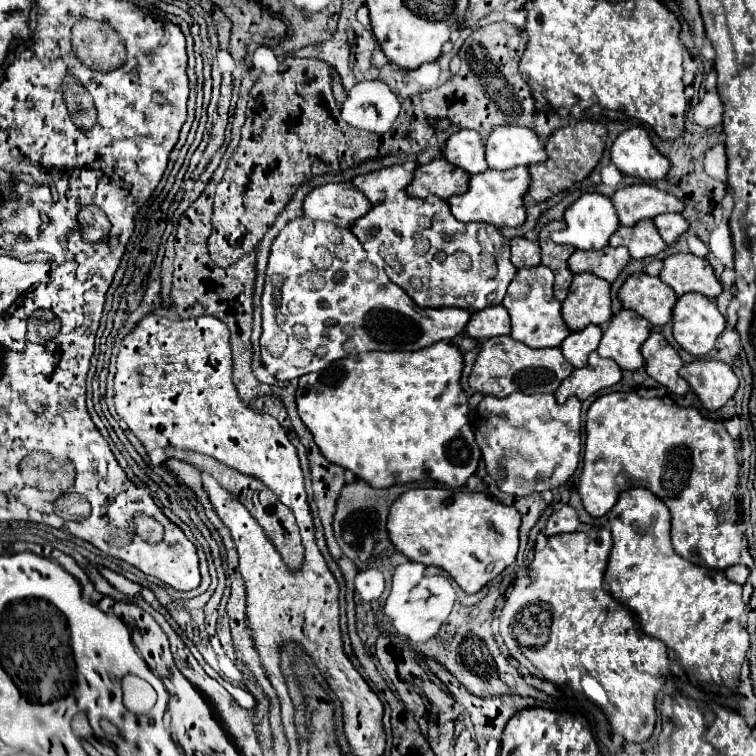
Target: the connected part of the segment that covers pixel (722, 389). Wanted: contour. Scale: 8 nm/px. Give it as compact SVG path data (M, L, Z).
M694 360L684 364L680 376L690 384L708 412L722 408L738 388L738 378L732 368L718 360Z

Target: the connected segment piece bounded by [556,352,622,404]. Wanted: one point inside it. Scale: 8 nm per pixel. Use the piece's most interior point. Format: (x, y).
(599, 373)

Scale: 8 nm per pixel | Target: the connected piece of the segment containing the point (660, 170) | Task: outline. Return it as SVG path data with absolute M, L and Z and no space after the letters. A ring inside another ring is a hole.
M640 126L622 132L612 146L612 162L622 174L640 180L662 180L670 170L670 160L658 152L648 132Z

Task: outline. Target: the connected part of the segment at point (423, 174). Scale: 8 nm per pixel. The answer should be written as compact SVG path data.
M432 160L426 166L416 168L416 178L414 182L406 188L406 192L414 198L426 198L430 194L436 194L444 200L456 194L464 194L468 190L468 180L470 174L454 168L448 164L448 160Z

